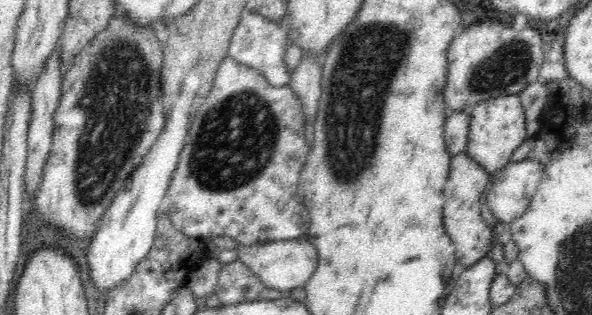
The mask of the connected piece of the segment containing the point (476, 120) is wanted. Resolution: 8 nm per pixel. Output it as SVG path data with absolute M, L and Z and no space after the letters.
M518 94L495 96L477 102L467 115L469 115L469 136L465 153L488 173L503 170L515 148L527 138L525 115Z

